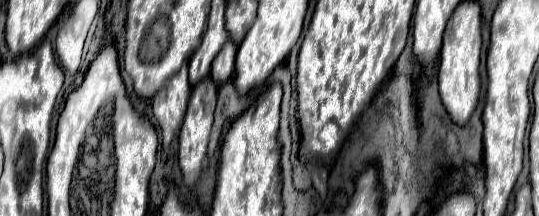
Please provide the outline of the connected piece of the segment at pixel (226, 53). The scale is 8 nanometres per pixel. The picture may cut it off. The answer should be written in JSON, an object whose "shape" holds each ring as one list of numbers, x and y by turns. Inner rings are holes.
{"shape":[[227,41,227,45,223,45,223,49,219,51,219,57,215,57,215,65,211,67,211,79,217,85,231,79,233,65,235,65,235,49,237,45,233,41]]}

